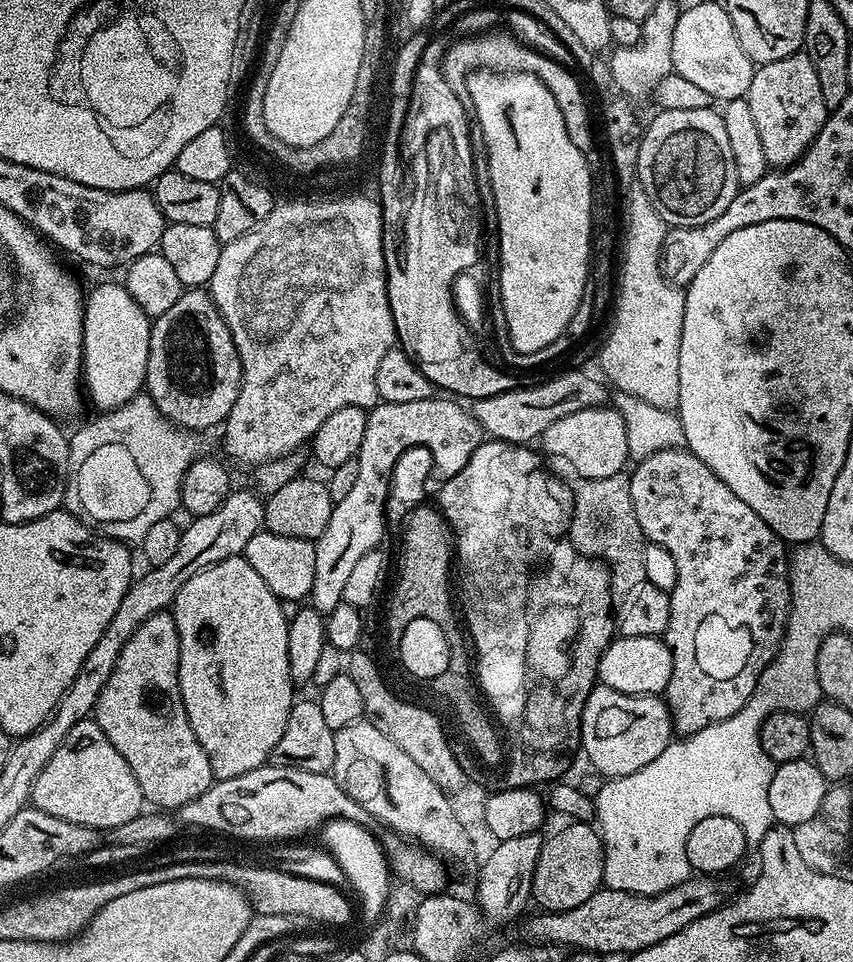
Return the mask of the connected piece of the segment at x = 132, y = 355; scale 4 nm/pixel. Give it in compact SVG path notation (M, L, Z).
M123 283L100 284L91 293L87 293L84 301L84 359L82 361L82 388L92 399L96 410L111 410L133 400L141 395L145 387L144 375L148 373L148 355L150 354L150 334L152 333L152 320L130 298Z

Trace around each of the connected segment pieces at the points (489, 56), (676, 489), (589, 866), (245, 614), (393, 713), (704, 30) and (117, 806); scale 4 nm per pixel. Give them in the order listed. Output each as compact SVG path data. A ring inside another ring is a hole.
M492 30L483 31L479 34L465 35L465 40L456 40L447 45L444 50L443 74L446 82L452 87L452 91L460 94L465 91L466 77L475 70L488 70L494 67L497 71L525 72L534 74L554 94L554 102L558 102L558 110L562 110L562 116L566 112L578 112L578 96L585 96L586 92L582 85L576 81L576 76L559 60L552 60L535 48L521 43L507 31L496 32Z
M687 447L658 450L639 461L633 468L636 469L630 472L628 481L638 526L645 541L670 550L670 554L674 557L674 566L678 566L678 582L674 582L670 593L670 622L662 637L672 655L670 682L662 696L667 703L668 713L672 716L675 735L680 738L693 736L698 734L698 730L706 730L706 726L714 726L714 722L722 722L738 714L738 710L742 710L742 706L746 706L746 702L754 694L758 678L779 652L780 644L784 640L784 630L788 627L788 609L792 607L790 556L784 541L776 535L776 532L770 530L770 526L766 526L766 522L762 522L762 518L758 518L758 514L754 514L754 510L750 510L750 506L746 506L746 502L742 502L742 498L738 498L738 494L734 494L730 486L726 486L726 482L722 482L722 478L718 478L718 474L714 474L714 470L710 470L710 466L706 466L706 462L702 462L694 453L689 452Z
M568 822L565 825L545 839L534 870L531 899L540 903L539 907L546 912L574 910L574 906L582 906L582 902L586 902L586 898L590 898L590 894L594 894L604 883L604 842L599 831L588 822Z
M243 555L231 556L217 564L211 564L206 570L194 574L182 590L178 590L176 599L170 605L172 618L176 622L178 630L178 642L180 643L180 657L178 658L178 686L182 694L182 702L186 710L186 718L194 730L194 738L206 750L210 758L212 775L216 780L226 778L238 778L238 774L246 774L255 768L261 768L272 759L274 746L278 746L278 738L282 738L282 730L286 730L286 718L290 718L290 710L294 703L294 685L290 674L290 654L288 653L288 619L282 614L282 601L262 582L262 577L250 562L246 562Z
M353 651L349 655L346 675L354 678L359 692L362 693L364 716L371 724L378 726L378 730L382 730L382 734L386 734L390 742L402 746L402 750L406 750L406 754L410 754L410 758L418 762L418 767L426 770L426 774L430 774L430 778L438 782L443 792L453 794L462 790L466 783L466 773L454 756L449 733L444 733L439 718L430 709L419 708L411 699L393 693L383 680L375 659L360 651Z
M723 3L692 4L683 9L674 28L672 72L681 75L689 82L694 82L699 89L706 90L716 102L727 102L747 97L754 65L742 50L742 42L738 42L738 34L734 34L734 22L730 22L730 14L724 9Z
M92 718L77 722L70 734L66 734L62 746L54 750L50 762L42 766L32 787L30 804L46 814L54 814L54 818L101 830L122 826L122 822L138 818L146 808L134 770L126 766L126 758L114 750L110 738L102 734Z

